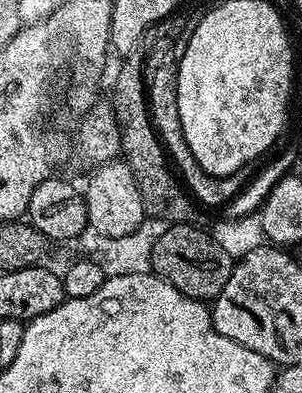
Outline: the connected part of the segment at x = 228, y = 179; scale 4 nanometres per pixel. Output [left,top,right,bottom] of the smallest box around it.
[141,34,252,208]

